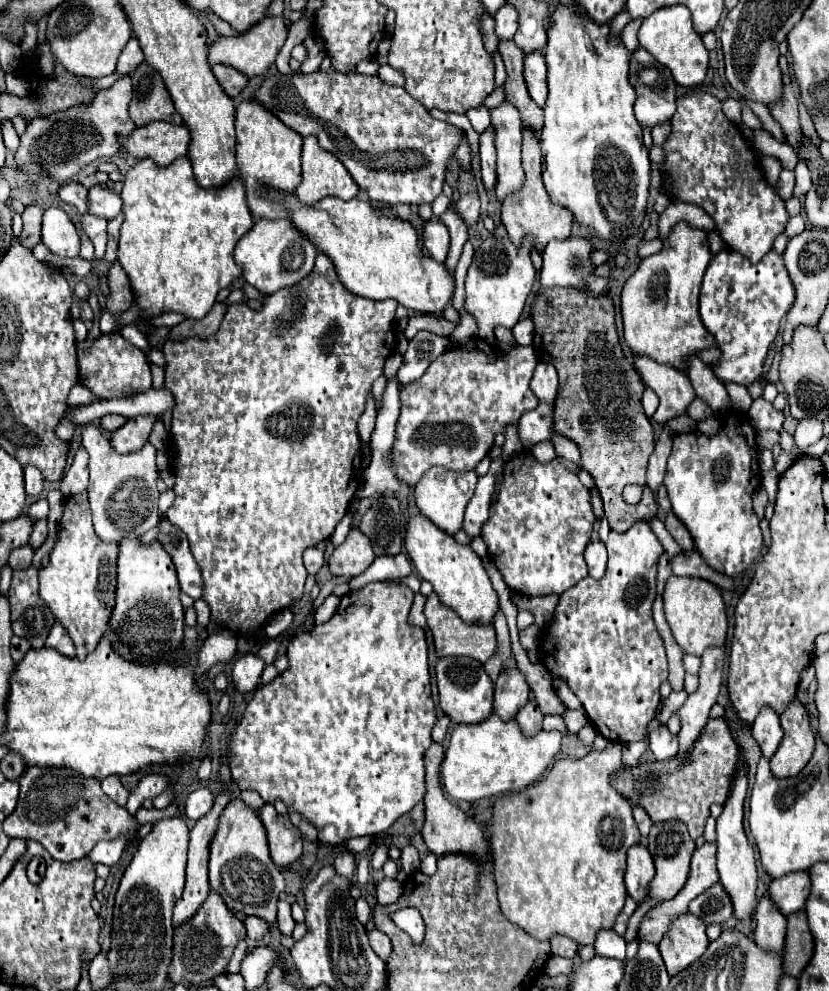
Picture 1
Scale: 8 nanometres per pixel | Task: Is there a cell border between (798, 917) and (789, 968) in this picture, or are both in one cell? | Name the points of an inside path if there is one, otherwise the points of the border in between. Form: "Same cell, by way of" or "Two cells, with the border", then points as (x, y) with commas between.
Same cell, by way of (796, 943)

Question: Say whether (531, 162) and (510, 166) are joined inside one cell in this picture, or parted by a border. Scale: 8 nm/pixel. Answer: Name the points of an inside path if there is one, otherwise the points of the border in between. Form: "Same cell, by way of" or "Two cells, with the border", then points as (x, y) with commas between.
Two cells, with the border (502, 205), (508, 196), (519, 192), (525, 182), (525, 174), (521, 165), (524, 126)

